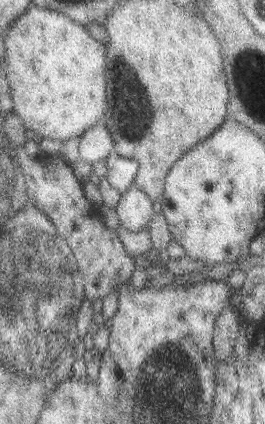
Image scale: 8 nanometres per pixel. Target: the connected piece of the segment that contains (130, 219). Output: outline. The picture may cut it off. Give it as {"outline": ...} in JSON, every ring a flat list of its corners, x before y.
{"outline":[[134,184,121,193,113,209,119,226,129,231,144,229,153,215,152,200]]}

